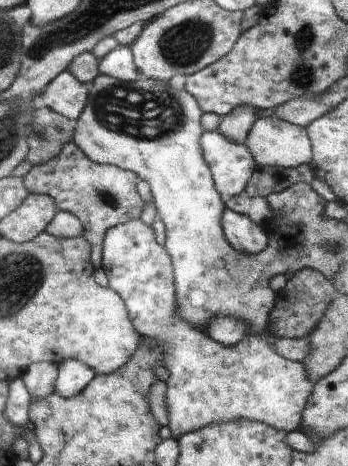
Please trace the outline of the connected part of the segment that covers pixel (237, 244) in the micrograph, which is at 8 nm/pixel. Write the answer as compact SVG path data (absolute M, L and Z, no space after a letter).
M226 208L222 214L222 226L228 241L240 252L256 254L264 249L271 250L272 238L268 238L268 234L248 216L240 216L238 212Z

